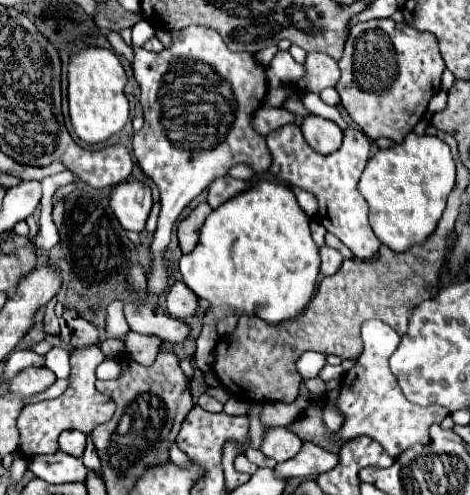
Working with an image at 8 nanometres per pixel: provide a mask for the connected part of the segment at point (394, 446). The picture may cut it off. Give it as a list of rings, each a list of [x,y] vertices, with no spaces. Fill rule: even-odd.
[[[376,319],[366,321],[362,325],[362,341],[364,341],[364,351],[358,357],[358,361],[354,363],[354,367],[346,373],[340,395],[334,401],[334,407],[344,417],[342,427],[338,431],[330,431],[322,423],[324,401],[318,401],[316,405],[302,411],[288,425],[288,429],[294,431],[302,441],[310,441],[310,443],[314,441],[320,447],[324,447],[326,451],[334,451],[334,453],[340,451],[340,445],[342,445],[340,441],[348,441],[358,435],[368,435],[368,437],[376,439],[392,459],[396,459],[398,455],[402,455],[402,451],[406,451],[414,443],[428,443],[430,441],[430,437],[428,437],[430,425],[442,423],[442,419],[448,415],[448,411],[438,405],[428,405],[428,407],[414,405],[402,395],[402,389],[398,387],[398,381],[394,379],[390,365],[388,365],[390,355],[398,349],[398,343],[400,343],[400,337],[392,327],[388,327],[386,323],[376,321]]]

